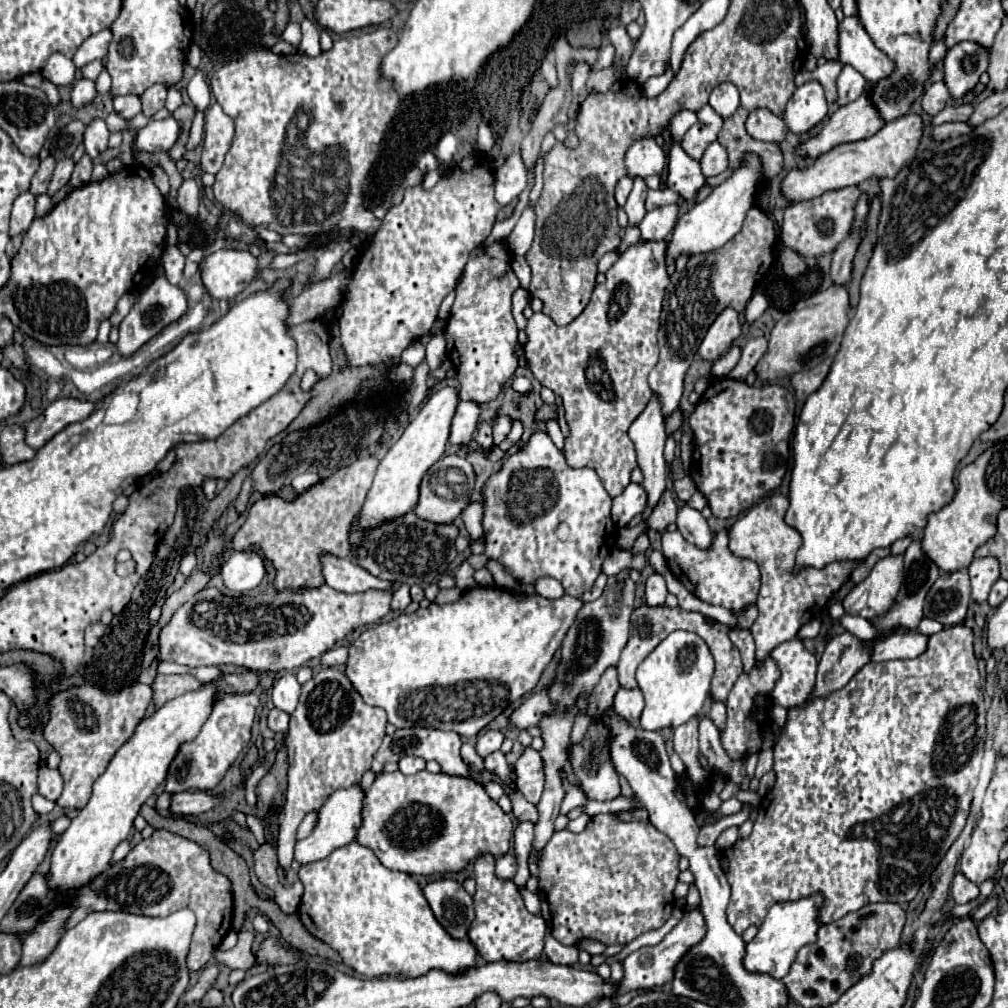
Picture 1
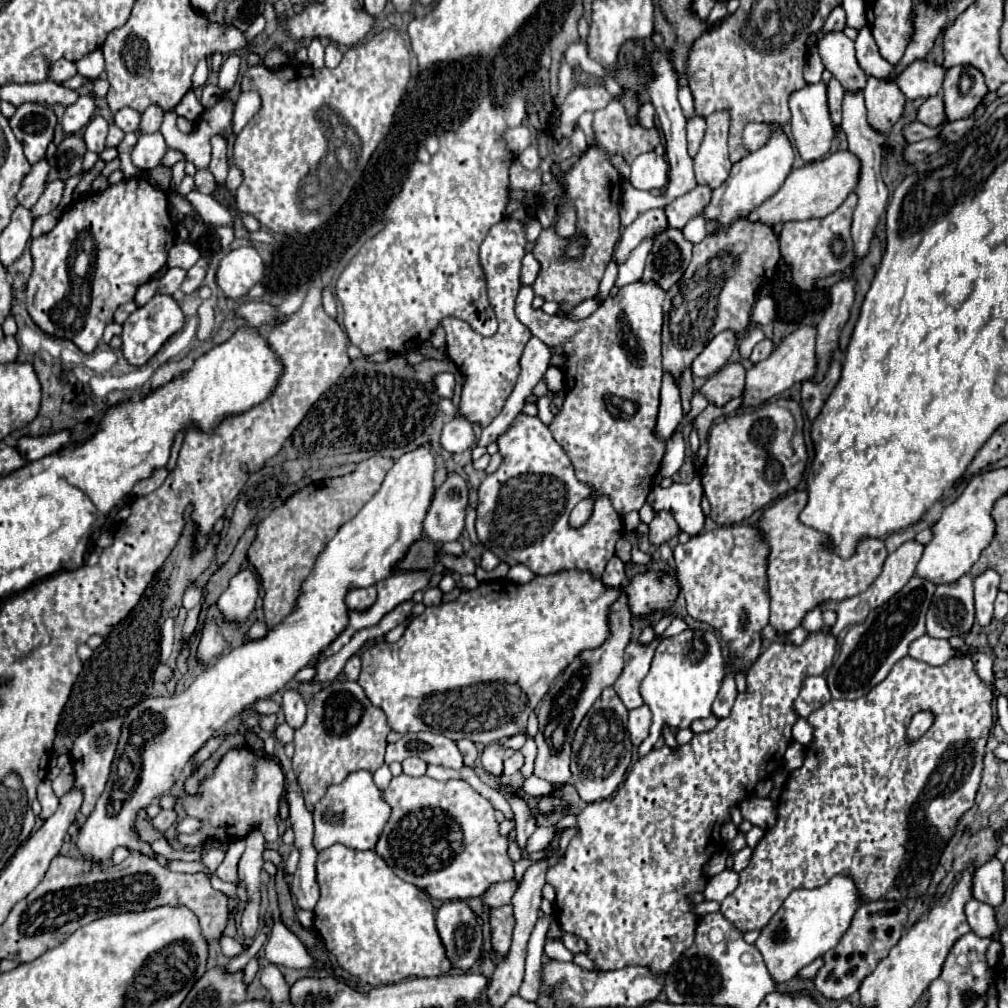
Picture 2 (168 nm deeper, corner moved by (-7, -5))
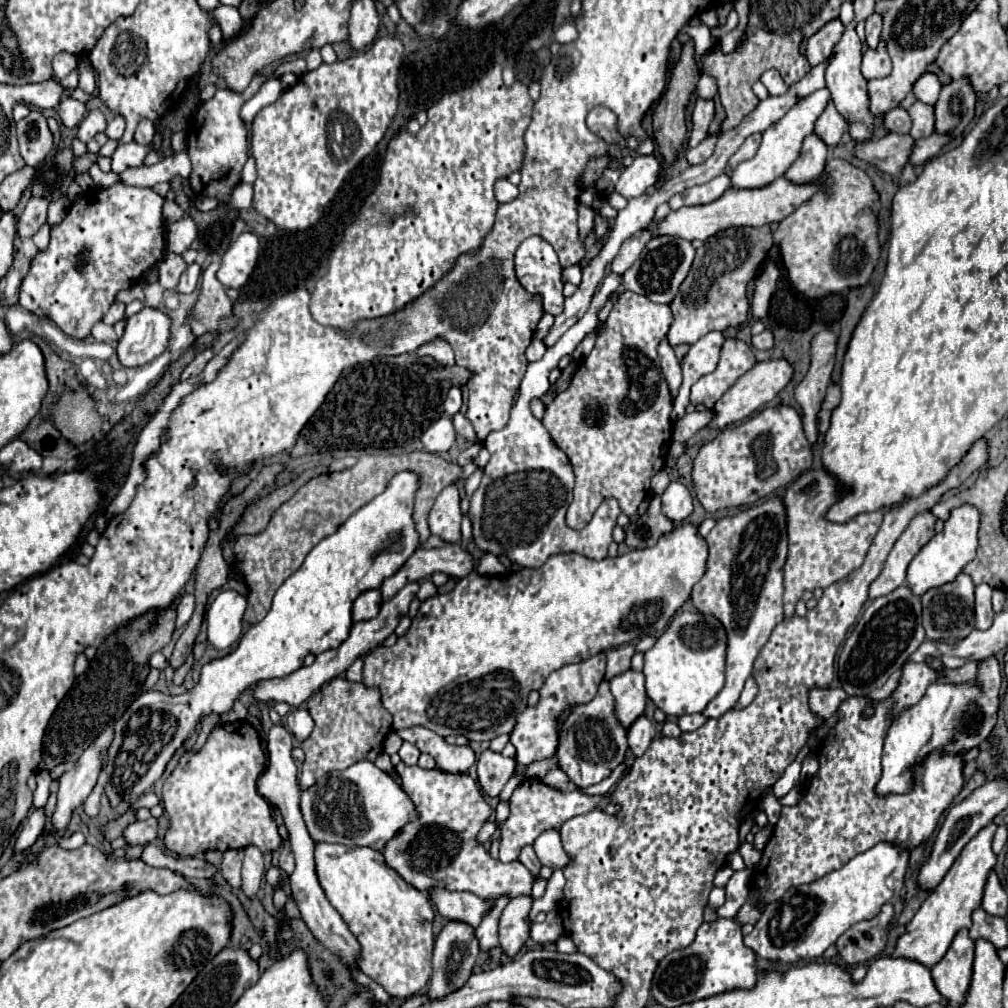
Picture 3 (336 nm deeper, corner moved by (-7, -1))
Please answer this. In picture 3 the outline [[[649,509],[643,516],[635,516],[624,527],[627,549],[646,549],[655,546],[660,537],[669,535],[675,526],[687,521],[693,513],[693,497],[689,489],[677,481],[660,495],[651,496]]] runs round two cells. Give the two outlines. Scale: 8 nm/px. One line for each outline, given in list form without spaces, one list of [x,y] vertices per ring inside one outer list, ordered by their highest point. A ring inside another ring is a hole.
[[[677,481],[670,482],[670,485],[660,495],[662,512],[676,525],[687,521],[693,513],[693,497],[689,489]]]
[[[651,496],[649,509],[643,516],[635,516],[624,527],[625,540],[623,545],[629,545],[627,549],[646,549],[655,546],[660,537],[669,535],[675,529],[676,523],[668,519],[662,512],[660,496]]]

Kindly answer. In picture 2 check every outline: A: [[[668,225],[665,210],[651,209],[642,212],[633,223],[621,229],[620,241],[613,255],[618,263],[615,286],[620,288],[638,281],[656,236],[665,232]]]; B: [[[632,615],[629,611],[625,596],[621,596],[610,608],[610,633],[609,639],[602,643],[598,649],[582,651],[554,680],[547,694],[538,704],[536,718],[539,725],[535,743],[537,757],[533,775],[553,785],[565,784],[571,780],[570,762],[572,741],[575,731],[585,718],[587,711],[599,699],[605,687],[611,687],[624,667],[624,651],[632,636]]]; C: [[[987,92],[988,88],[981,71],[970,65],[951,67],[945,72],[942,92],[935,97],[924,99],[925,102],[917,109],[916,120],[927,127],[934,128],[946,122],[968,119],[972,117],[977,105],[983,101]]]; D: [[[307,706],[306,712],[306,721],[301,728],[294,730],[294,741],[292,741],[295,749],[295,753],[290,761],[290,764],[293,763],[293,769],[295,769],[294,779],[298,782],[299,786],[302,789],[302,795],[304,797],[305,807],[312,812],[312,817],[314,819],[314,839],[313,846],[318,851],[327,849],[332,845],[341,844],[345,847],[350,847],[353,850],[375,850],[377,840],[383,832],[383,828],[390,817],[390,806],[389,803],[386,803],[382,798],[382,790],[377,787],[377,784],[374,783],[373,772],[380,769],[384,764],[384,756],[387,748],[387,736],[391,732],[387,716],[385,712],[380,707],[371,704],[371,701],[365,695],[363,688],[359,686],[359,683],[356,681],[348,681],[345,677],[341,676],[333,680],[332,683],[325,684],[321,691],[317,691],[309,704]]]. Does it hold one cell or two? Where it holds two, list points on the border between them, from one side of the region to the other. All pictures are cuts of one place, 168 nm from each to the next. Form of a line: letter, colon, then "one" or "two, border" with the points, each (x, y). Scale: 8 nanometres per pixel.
A: two, border (654, 238), (645, 238), (629, 254), (626, 260), (618, 265)
B: one
C: two, border (941, 93), (943, 107), (946, 121)
D: two, border (372, 772), (358, 769), (330, 785), (313, 806), (312, 811)

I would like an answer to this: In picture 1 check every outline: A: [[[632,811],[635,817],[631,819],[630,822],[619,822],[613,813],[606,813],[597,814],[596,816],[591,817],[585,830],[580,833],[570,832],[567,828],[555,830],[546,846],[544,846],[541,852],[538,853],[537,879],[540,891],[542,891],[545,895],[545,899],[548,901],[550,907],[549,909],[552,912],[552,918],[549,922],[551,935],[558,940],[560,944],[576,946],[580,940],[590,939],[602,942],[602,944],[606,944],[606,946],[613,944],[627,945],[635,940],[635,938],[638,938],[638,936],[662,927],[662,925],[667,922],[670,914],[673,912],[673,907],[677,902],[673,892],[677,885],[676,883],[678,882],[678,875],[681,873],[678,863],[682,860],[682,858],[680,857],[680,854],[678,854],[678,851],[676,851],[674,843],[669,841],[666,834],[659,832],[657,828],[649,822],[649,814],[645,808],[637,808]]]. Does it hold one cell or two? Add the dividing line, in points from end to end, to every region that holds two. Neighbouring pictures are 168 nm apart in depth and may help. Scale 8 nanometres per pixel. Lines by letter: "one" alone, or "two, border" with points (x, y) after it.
A: one

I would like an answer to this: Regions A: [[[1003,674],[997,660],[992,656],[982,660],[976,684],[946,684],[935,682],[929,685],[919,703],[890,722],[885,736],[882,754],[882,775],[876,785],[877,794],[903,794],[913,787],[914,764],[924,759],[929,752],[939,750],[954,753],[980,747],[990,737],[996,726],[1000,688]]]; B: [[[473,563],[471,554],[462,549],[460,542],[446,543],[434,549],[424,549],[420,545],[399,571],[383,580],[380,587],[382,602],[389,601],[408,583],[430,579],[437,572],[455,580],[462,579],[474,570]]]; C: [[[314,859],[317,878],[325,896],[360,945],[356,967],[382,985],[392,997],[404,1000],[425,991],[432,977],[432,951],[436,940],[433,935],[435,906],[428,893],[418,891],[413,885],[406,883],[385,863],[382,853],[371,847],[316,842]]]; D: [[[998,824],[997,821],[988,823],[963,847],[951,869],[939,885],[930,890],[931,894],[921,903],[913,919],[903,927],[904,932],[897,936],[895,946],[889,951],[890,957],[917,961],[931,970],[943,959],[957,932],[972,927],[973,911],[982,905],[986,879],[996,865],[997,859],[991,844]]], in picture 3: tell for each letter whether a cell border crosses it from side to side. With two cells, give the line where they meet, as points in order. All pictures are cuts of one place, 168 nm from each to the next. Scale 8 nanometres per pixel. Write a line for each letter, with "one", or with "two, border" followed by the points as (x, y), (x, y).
A: one
B: one
C: one
D: one

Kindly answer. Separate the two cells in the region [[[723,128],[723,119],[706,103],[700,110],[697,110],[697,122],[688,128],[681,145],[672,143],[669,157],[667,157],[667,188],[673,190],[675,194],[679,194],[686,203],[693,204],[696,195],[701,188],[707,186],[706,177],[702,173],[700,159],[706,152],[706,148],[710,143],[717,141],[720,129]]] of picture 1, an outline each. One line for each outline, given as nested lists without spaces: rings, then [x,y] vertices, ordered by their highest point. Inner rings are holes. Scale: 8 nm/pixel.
[[[706,103],[697,110],[697,122],[688,128],[681,147],[693,160],[700,163],[700,159],[706,152],[710,143],[717,141],[720,129],[723,128],[723,119]]]
[[[672,143],[667,157],[667,188],[693,204],[701,188],[707,186],[699,162],[690,158],[678,143]]]

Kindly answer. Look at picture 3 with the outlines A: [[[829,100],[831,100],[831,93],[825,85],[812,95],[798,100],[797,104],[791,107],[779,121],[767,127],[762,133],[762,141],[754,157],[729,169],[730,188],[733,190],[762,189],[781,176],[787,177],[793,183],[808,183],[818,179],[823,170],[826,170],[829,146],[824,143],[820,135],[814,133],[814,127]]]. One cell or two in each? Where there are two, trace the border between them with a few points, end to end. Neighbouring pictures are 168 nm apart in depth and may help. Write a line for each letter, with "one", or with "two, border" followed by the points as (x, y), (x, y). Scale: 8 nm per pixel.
A: two, border (813, 132), (802, 141), (798, 156), (785, 171), (785, 175)

